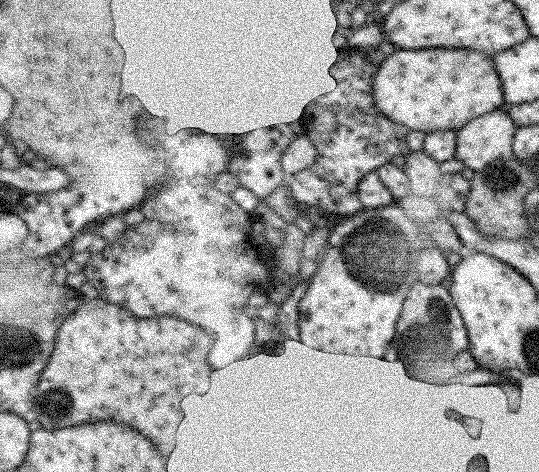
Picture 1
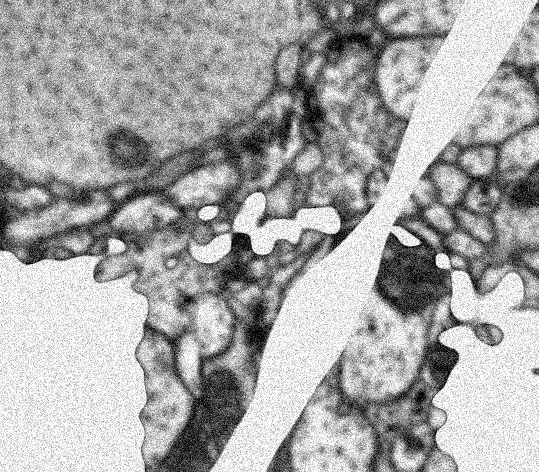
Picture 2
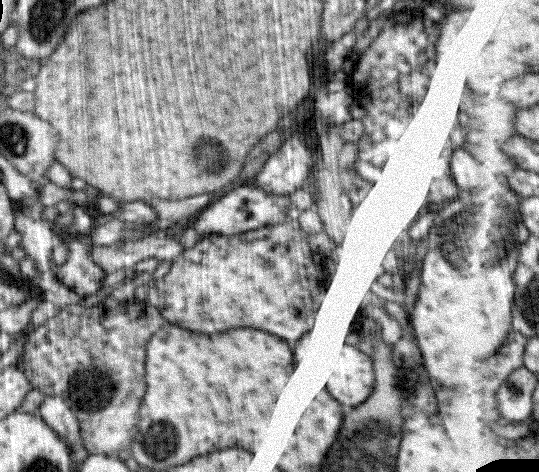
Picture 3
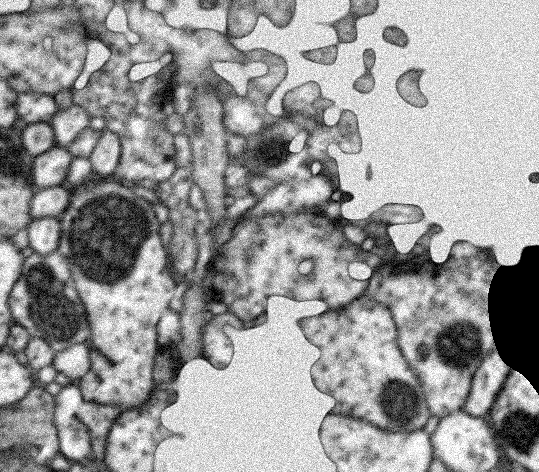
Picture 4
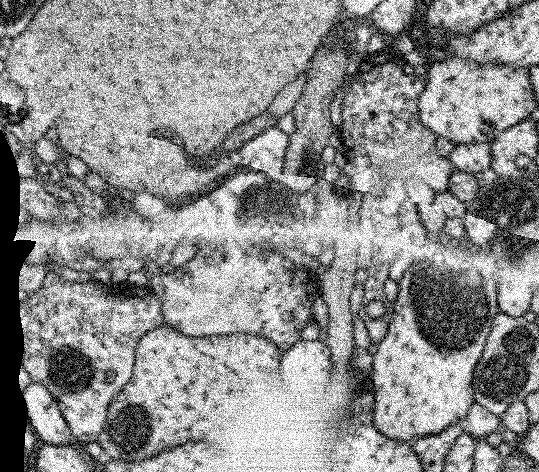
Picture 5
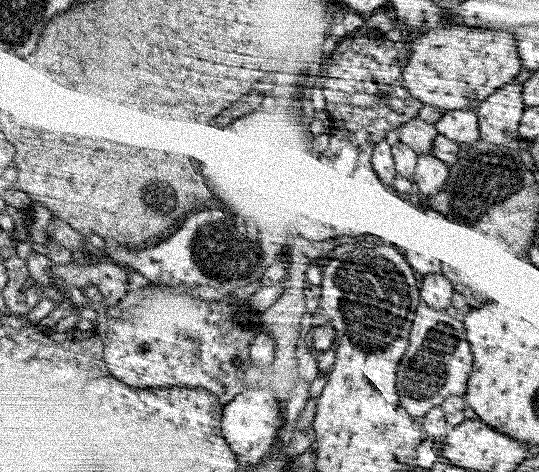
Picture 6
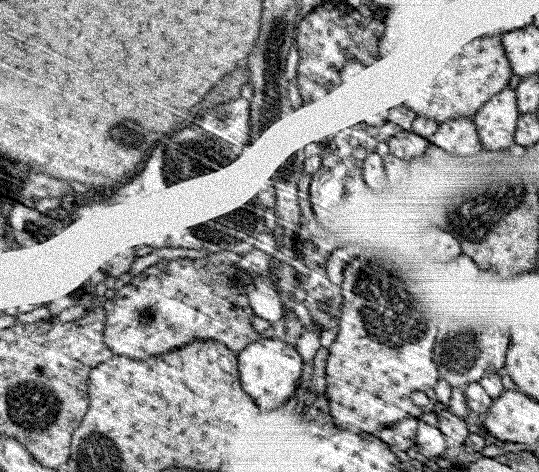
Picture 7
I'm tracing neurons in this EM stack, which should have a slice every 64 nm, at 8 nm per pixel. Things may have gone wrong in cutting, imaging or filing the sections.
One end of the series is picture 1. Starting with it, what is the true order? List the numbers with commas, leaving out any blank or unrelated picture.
1, 2, 3, 4, 5, 6, 7

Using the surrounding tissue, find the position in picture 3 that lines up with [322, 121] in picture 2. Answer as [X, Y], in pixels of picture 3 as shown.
[362, 95]

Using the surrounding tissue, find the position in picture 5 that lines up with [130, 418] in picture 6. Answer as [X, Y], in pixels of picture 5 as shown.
[185, 369]

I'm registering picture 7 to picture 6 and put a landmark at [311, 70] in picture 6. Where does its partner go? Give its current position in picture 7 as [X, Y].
[282, 47]

